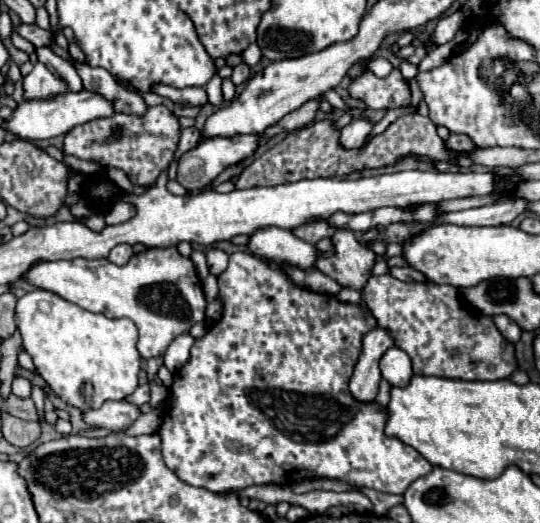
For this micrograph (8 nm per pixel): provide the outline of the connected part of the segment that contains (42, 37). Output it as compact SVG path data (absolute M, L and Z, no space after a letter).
M21 24L21 26L17 28L17 32L19 32L23 38L27 38L35 48L39 48L39 46L49 46L49 44L55 42L53 30L43 30L43 28L39 28L39 26Z

